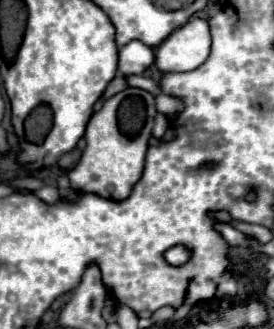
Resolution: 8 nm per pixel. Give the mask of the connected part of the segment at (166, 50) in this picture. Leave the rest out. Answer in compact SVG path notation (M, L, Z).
M190 19L156 47L156 67L162 73L192 71L210 53L210 29L206 19Z

